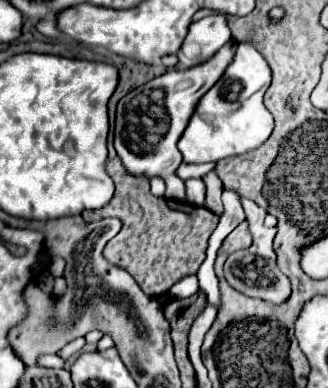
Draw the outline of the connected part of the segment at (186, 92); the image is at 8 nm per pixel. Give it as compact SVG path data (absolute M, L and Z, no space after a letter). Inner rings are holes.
M227 42L213 58L199 66L187 70L167 70L151 82L131 90L117 106L115 150L123 160L123 166L133 174L163 176L167 182L167 198L185 200L185 184L175 176L177 166L183 162L177 142L189 124L189 118L193 116L201 96L223 76L227 64L233 60L235 46L235 42Z

